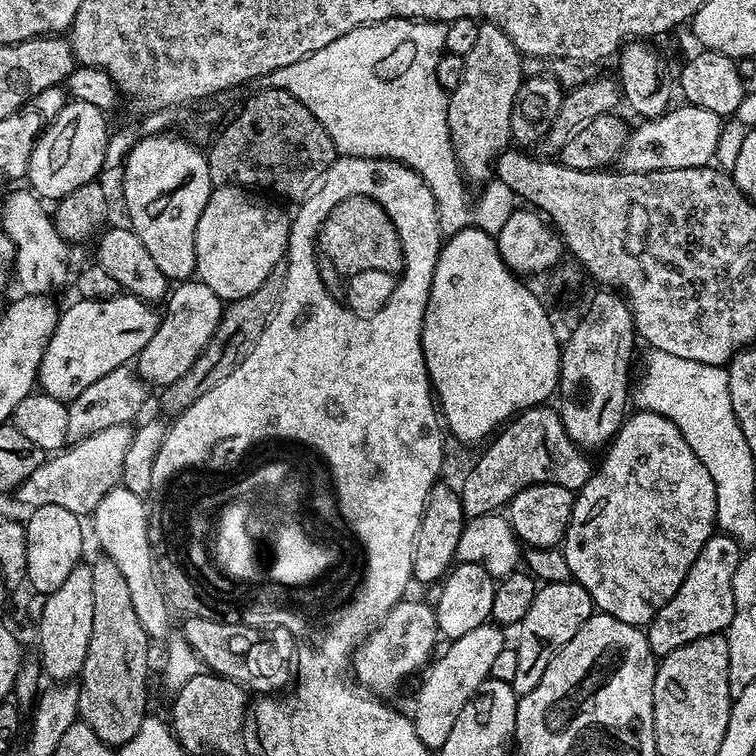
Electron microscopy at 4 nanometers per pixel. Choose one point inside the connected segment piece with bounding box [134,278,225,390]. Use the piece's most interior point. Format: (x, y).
(193, 313)

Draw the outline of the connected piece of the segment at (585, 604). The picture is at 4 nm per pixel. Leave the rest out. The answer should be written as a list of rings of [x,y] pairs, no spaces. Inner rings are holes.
[[[575,580],[537,587],[534,602],[530,602],[530,610],[526,610],[526,618],[522,618],[517,631],[520,633],[514,641],[518,667],[511,686],[517,698],[530,694],[530,690],[538,686],[554,654],[562,650],[562,646],[566,646],[566,642],[570,642],[570,638],[574,638],[574,634],[578,634],[580,627],[593,615],[594,605],[590,594]]]

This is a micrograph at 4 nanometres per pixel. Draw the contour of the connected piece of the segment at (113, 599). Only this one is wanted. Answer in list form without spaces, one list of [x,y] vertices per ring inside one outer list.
[[[103,554],[97,555],[97,560],[90,564],[92,593],[94,594],[94,630],[90,630],[90,646],[86,650],[86,662],[82,666],[78,677],[78,713],[79,719],[102,742],[113,746],[121,746],[130,742],[134,734],[138,732],[148,708],[148,646],[150,639],[146,630],[142,628],[134,605],[130,600],[130,591],[126,586],[126,580],[118,566]]]

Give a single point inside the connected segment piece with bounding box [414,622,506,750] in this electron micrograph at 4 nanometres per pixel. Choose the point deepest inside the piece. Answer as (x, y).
(455, 676)

